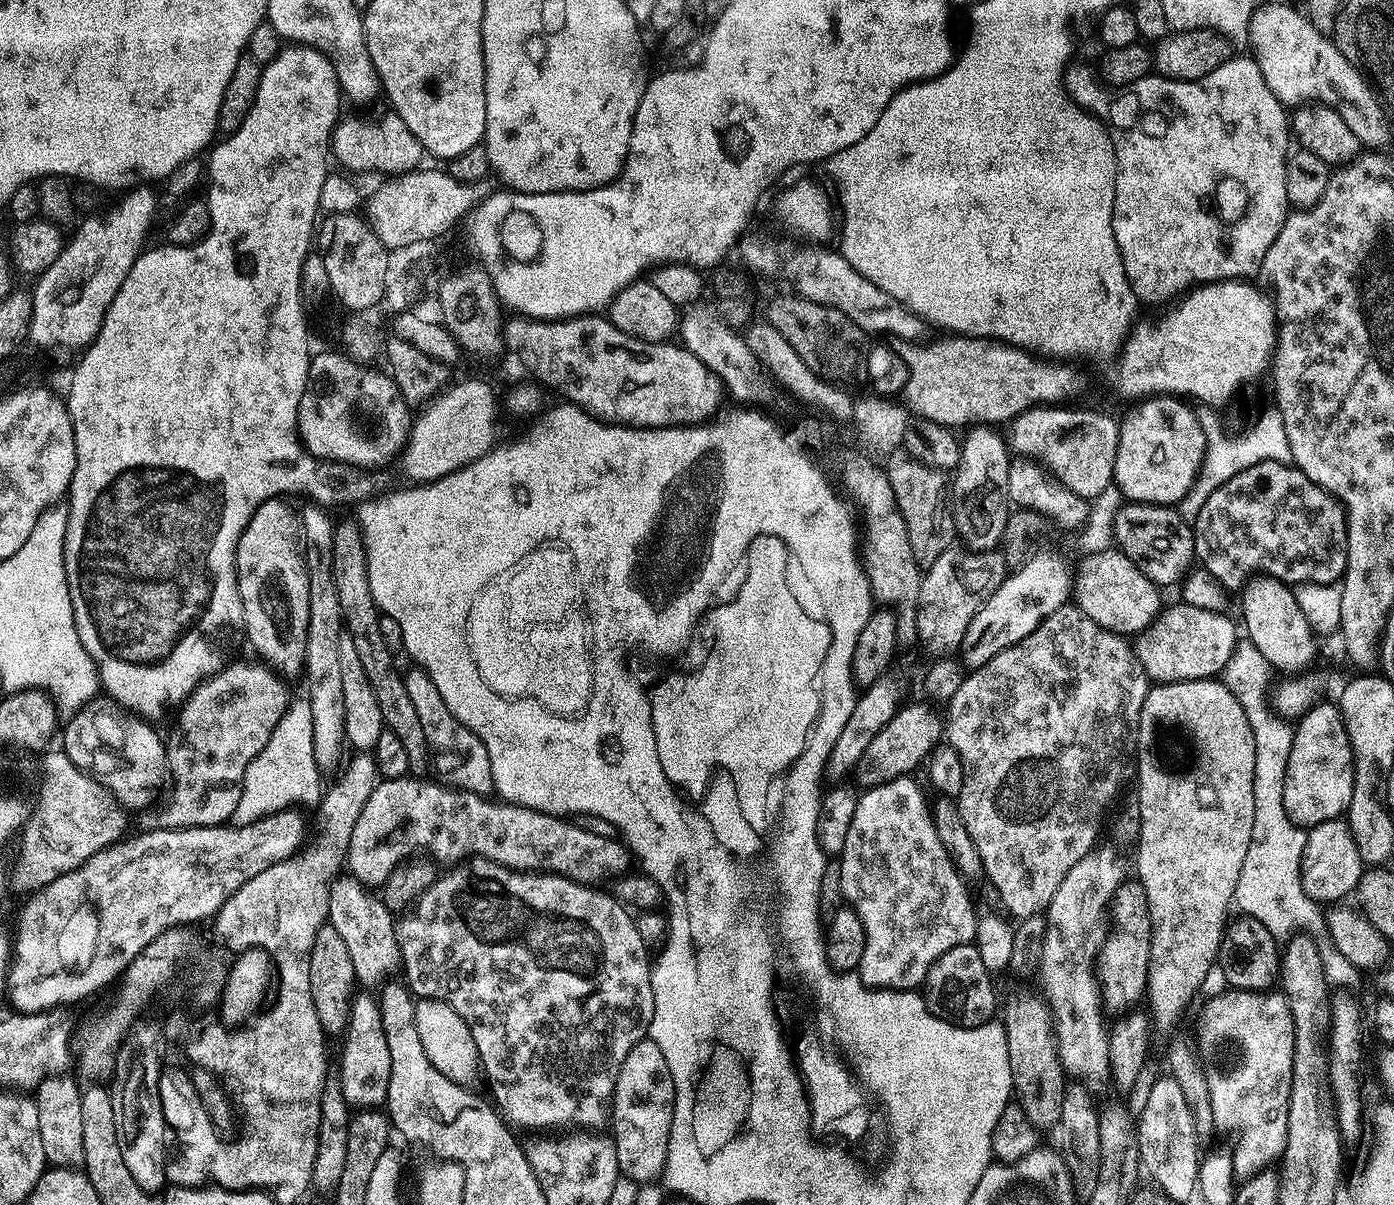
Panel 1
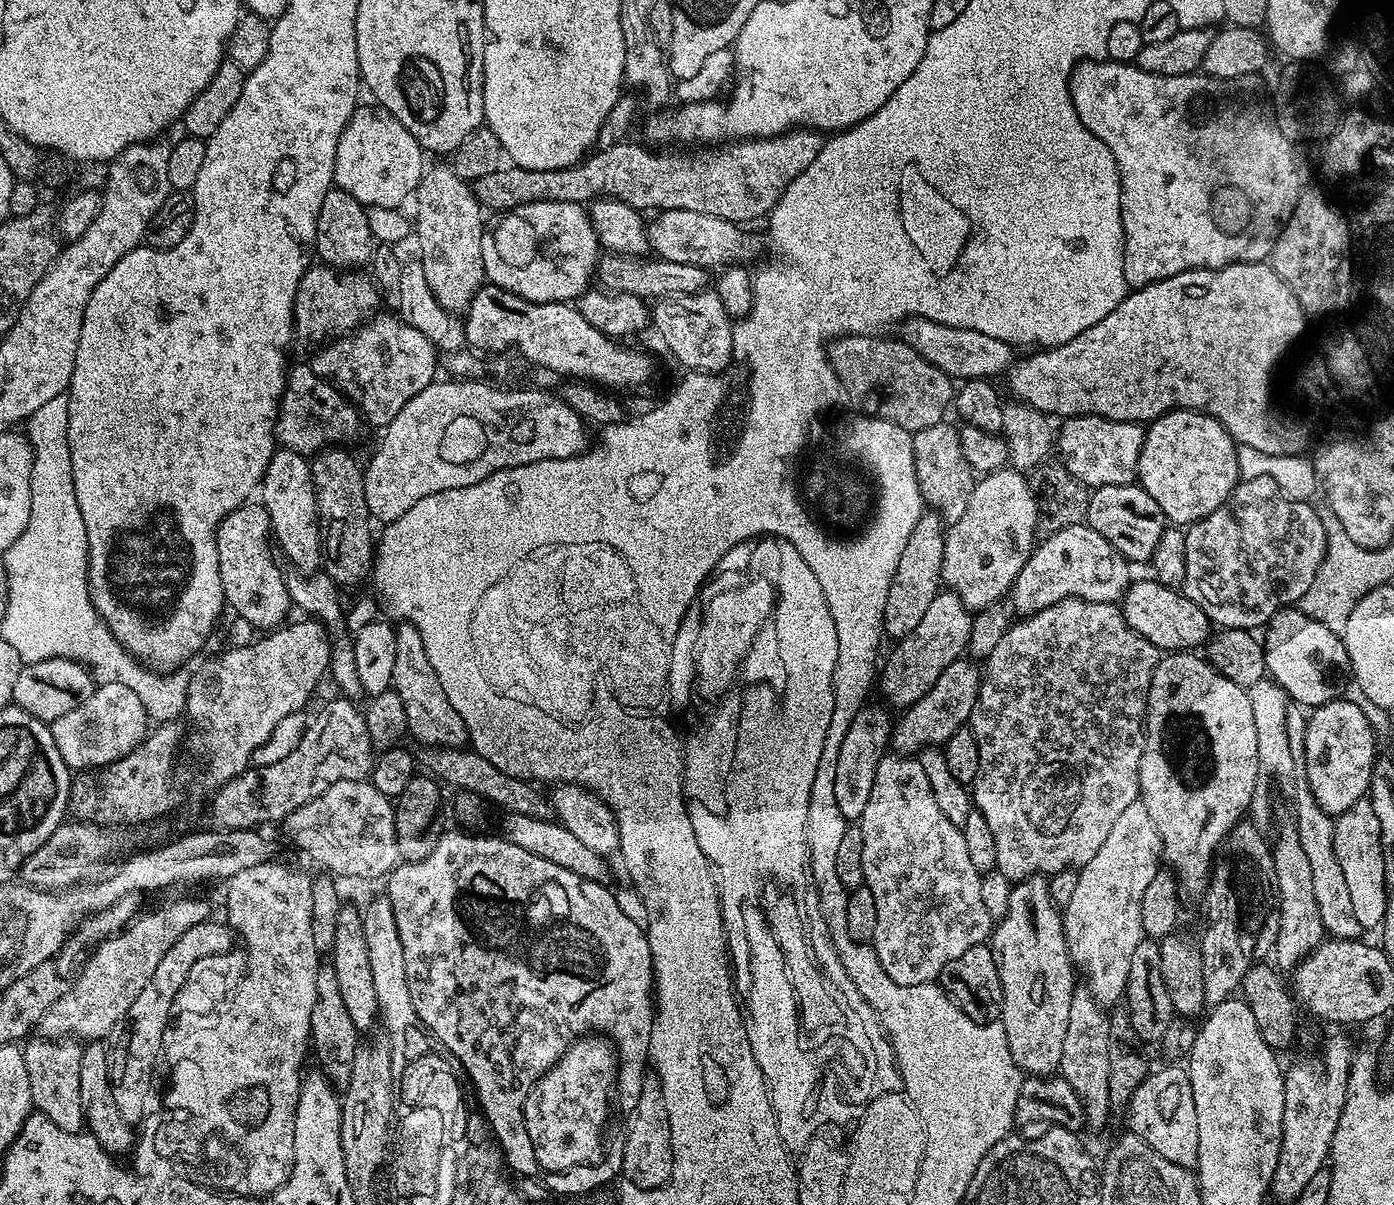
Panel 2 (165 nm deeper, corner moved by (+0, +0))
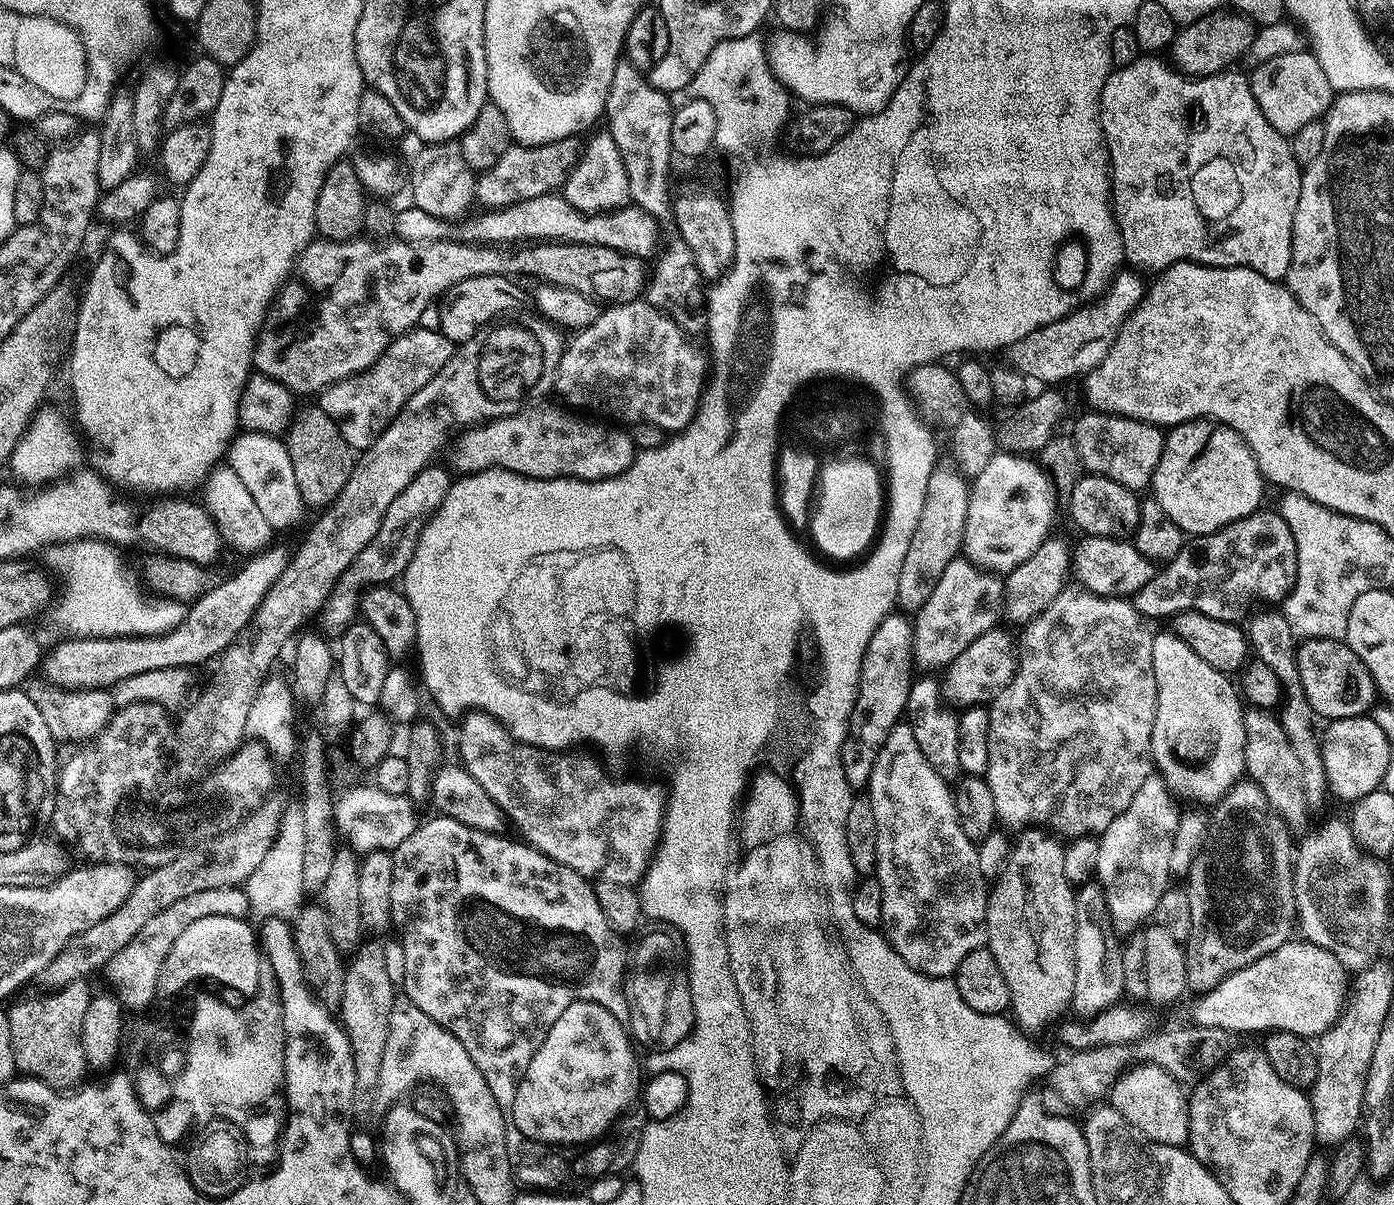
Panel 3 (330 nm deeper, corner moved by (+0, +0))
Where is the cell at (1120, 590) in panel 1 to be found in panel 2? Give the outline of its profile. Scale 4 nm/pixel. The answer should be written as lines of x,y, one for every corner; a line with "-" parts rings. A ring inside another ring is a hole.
1154,578
1147,579
1137,584
1136,581
1129,583
1124,593
1122,613
1129,627
1164,654
1196,650
1199,644
1200,647
1207,645
1213,635
1214,625
1206,618
1206,614
1202,614
1202,610
1179,591
1160,585

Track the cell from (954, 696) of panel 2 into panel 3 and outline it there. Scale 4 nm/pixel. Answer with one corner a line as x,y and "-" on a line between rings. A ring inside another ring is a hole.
997,626
982,638
974,638
958,658
948,665
946,675
946,696
953,705
959,706
984,706
991,701
992,697
998,695
1002,689
1012,681
1016,674
1018,665
1018,644
1004,626

